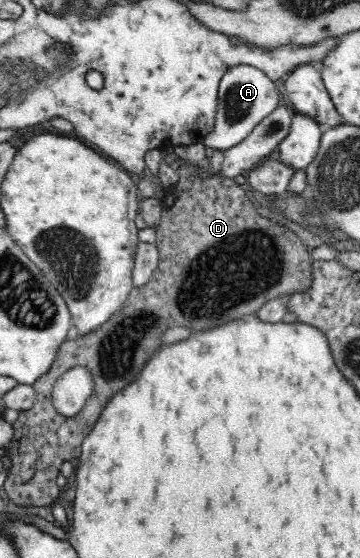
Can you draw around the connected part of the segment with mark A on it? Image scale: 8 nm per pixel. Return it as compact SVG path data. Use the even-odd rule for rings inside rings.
M238 64L221 77L217 99L215 126L202 143L206 147L225 152L243 142L249 133L279 106L279 91L273 81L258 68Z

